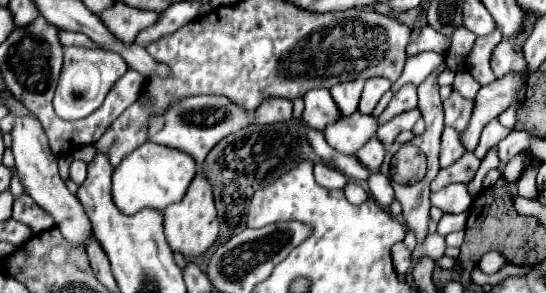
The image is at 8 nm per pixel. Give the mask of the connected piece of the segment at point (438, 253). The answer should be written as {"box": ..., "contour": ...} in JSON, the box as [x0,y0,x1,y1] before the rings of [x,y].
{"box":[412,234,446,263],"contour":[[[428,234],[426,240],[422,244],[416,246],[416,250],[412,252],[412,263],[417,263],[420,256],[432,256],[434,260],[440,260],[444,256],[444,250],[446,250],[446,242],[440,234]]]}

